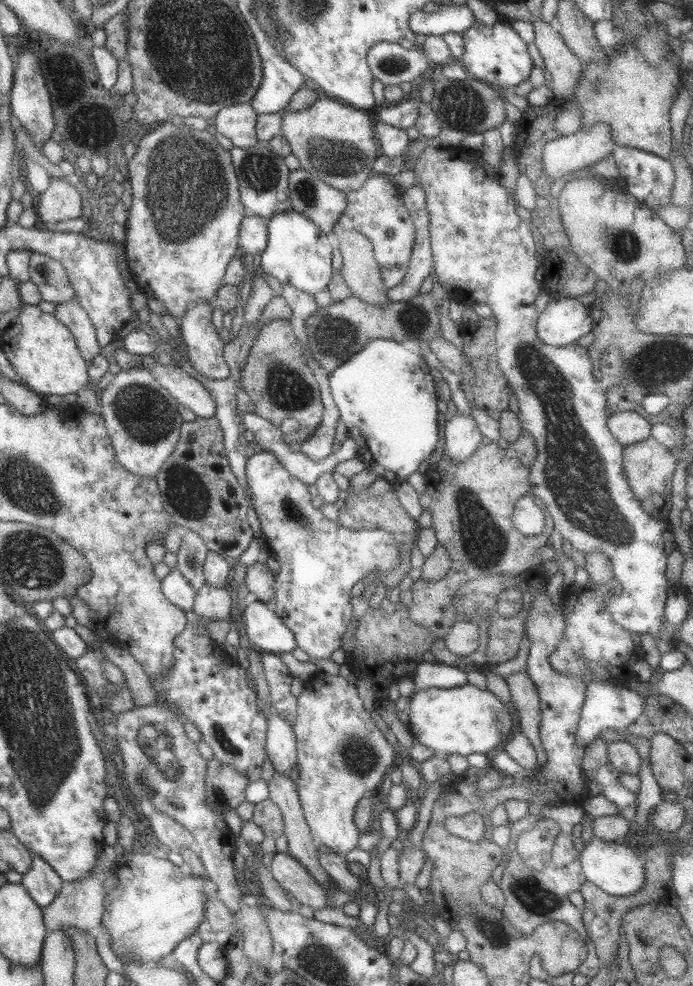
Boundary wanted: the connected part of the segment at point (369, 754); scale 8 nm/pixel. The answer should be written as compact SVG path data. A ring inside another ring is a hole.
M316 671L307 687L296 696L296 711L291 728L296 740L296 789L304 820L316 845L323 845L331 849L331 853L345 856L358 846L357 838L361 834L353 823L355 805L361 797L376 793L389 768L393 766L395 750L363 709L361 699L357 697L356 685L348 684L340 675Z

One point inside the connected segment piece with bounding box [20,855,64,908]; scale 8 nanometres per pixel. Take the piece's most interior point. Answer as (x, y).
(42, 884)

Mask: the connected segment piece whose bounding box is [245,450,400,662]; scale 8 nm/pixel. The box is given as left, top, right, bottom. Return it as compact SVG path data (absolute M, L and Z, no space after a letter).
M263 450L253 453L246 460L245 467L247 486L252 493L252 507L270 553L280 566L278 574L274 576L275 596L270 606L283 625L293 633L296 647L306 652L310 660L329 660L331 652L339 648L342 634L348 630L345 626L351 616L349 592L353 584L374 573L380 578L385 576L399 564L399 551L390 532L379 529L349 530L324 517L319 509L311 505L307 485L290 476L283 467L273 454Z

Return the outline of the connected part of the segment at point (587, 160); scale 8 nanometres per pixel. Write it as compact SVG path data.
M596 122L585 131L578 131L572 135L555 138L555 140L545 143L542 148L540 166L550 180L563 179L576 170L581 170L603 160L605 156L612 154L614 145L611 141L611 131L608 129L608 124Z

